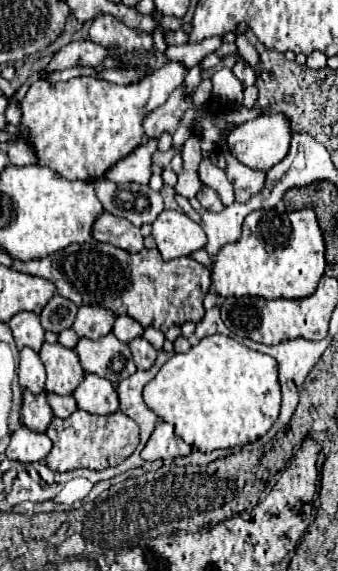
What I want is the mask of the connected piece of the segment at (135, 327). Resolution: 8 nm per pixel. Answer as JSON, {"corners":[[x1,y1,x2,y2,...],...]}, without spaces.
{"corners":[[117,316,115,324,113,324,113,334,121,340,121,342,131,342,133,338,143,334,143,326,139,322,135,322,129,316]]}

